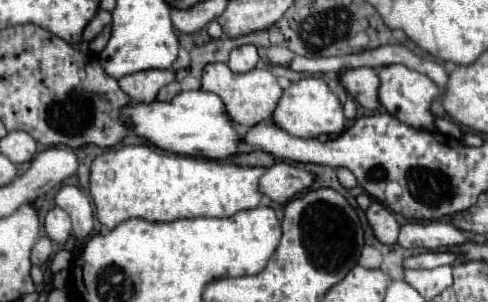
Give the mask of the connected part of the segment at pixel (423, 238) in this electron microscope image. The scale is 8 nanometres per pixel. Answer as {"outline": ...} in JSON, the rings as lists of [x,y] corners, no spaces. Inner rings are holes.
{"outline":[[[444,221],[406,223],[400,229],[398,237],[398,245],[406,249],[424,249],[424,251],[436,251],[440,247],[458,247],[464,245],[466,241],[468,237],[464,235],[464,231]]]}

